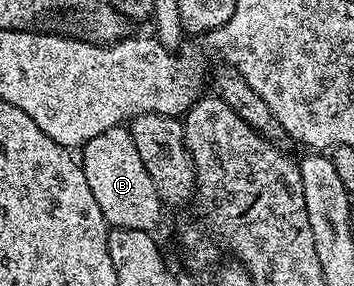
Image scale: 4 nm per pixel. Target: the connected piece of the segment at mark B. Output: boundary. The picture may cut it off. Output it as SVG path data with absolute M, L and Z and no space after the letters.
M113 126L107 132L94 136L82 148L80 161L88 179L88 188L92 188L92 196L96 196L96 204L100 204L100 212L104 212L106 221L111 227L153 231L154 225L158 221L160 223L163 221L164 207L156 192L156 184L152 184L152 176L149 176L148 170L141 163L140 152L137 151L135 141L132 140L127 127Z

